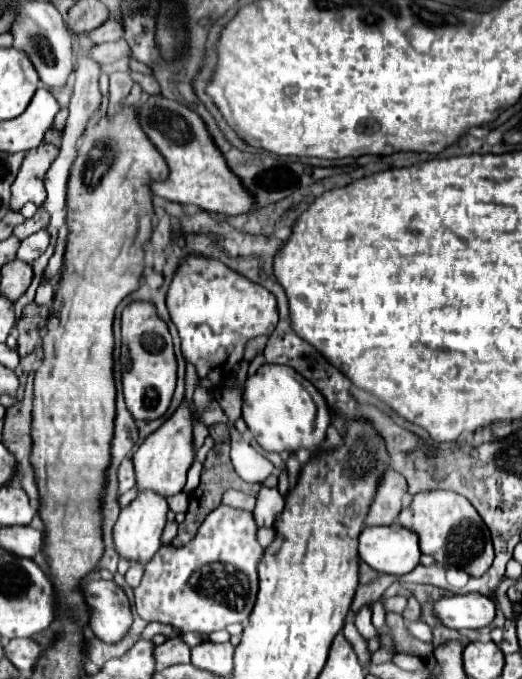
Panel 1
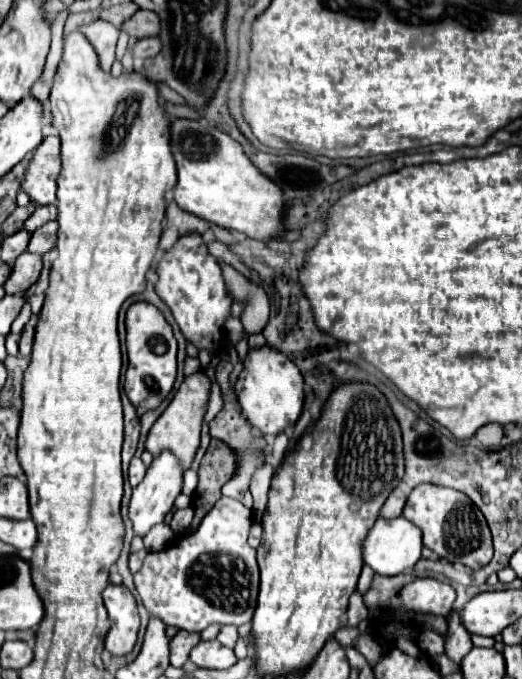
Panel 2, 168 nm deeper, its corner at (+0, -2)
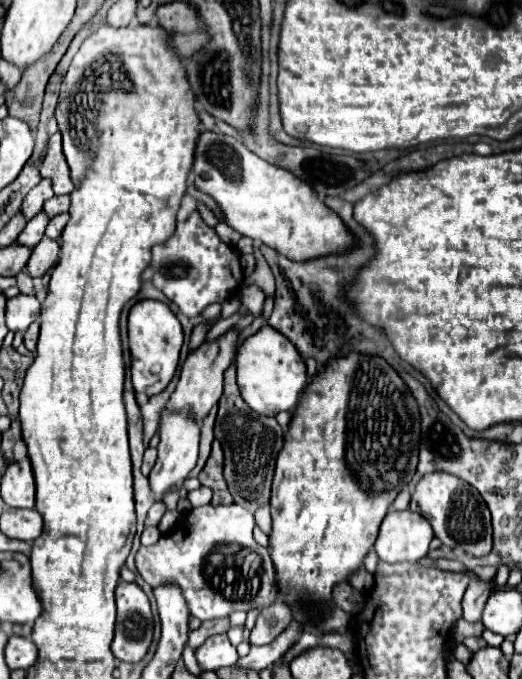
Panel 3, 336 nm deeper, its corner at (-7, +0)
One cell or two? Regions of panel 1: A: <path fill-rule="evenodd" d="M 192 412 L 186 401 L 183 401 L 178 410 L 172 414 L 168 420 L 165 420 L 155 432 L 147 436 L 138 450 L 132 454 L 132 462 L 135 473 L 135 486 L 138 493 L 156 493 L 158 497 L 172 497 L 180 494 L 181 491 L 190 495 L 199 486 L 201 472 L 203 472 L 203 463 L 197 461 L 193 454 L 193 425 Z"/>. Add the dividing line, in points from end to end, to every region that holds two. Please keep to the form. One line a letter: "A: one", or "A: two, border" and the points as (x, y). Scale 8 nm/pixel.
A: two, border (194, 458), (186, 471), (182, 490)

